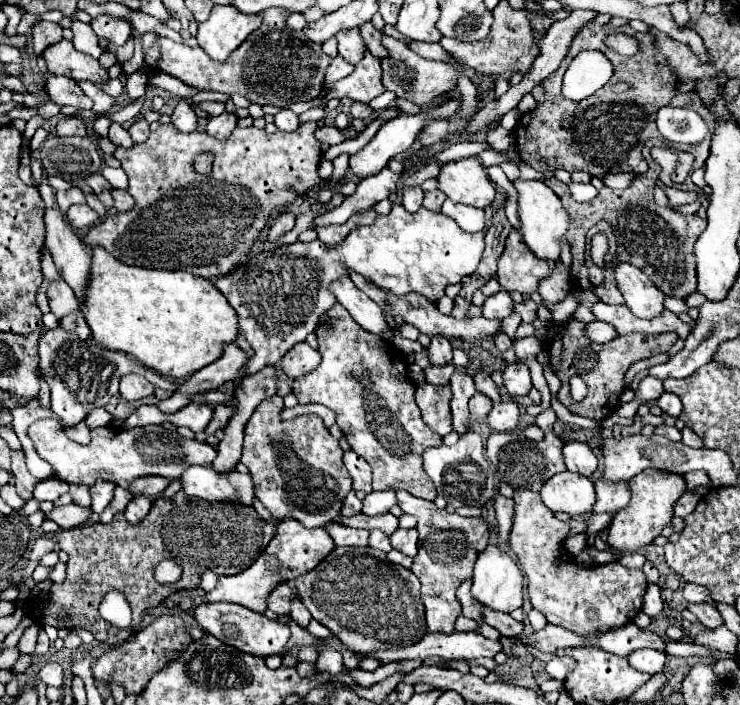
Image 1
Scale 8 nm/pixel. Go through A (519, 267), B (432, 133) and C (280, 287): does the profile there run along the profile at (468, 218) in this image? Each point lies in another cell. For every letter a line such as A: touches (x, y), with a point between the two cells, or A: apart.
A: apart
B: apart
C: touches (457, 224)

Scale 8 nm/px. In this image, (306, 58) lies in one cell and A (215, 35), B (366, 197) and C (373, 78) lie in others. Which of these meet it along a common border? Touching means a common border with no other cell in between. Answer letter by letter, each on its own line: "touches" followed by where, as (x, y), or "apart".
A: touches (236, 48)
B: apart
C: touches (293, 102)

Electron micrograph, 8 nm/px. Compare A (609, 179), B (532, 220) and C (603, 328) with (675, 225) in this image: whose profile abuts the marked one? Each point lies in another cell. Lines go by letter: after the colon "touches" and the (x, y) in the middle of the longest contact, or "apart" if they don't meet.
A: touches (622, 188)
B: touches (561, 204)
C: apart

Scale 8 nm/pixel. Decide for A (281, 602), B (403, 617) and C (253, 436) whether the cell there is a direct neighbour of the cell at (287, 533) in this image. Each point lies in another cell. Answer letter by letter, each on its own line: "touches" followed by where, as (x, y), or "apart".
A: touches (273, 590)
B: touches (316, 566)
C: touches (301, 523)

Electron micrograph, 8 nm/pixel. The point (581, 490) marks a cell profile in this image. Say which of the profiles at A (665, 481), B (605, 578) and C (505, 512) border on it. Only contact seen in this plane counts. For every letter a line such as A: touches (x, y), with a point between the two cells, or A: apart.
A: apart
B: touches (544, 504)
C: apart

